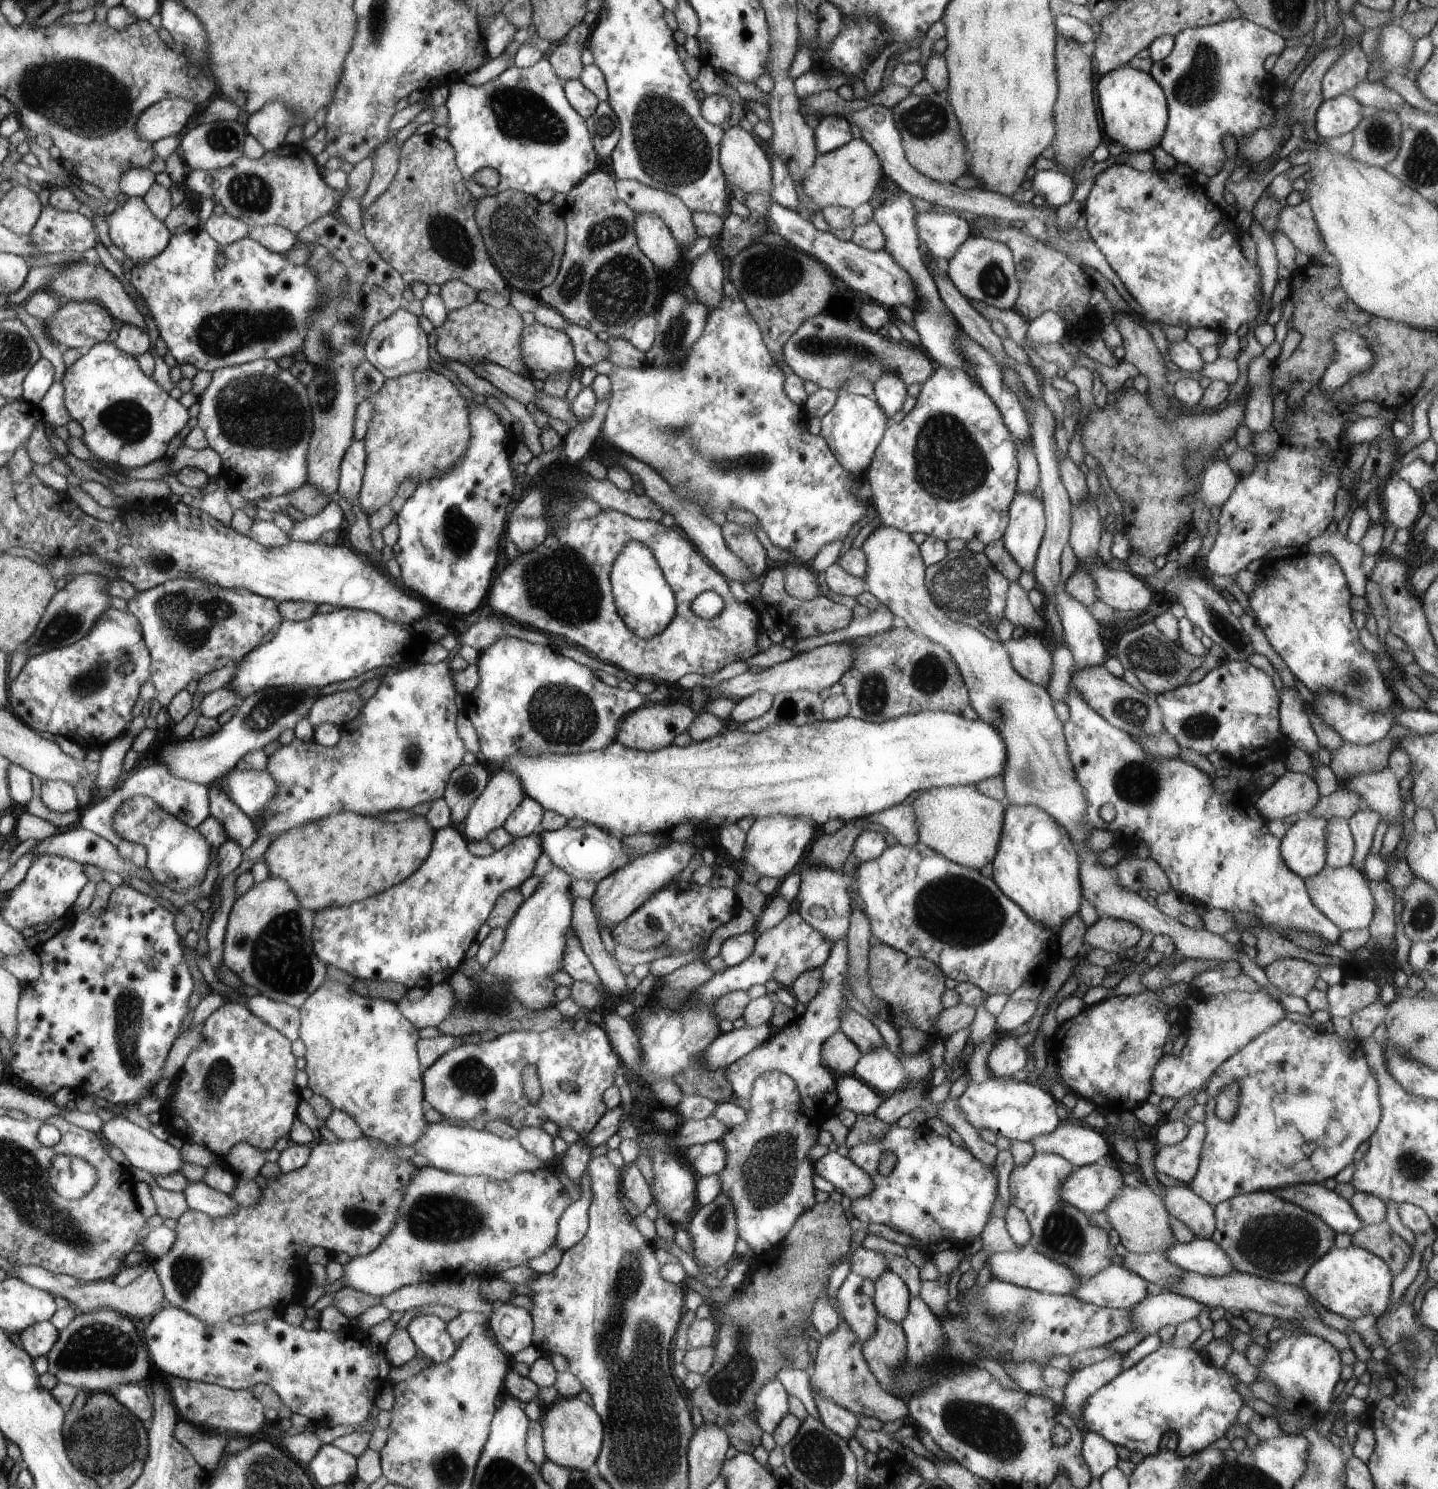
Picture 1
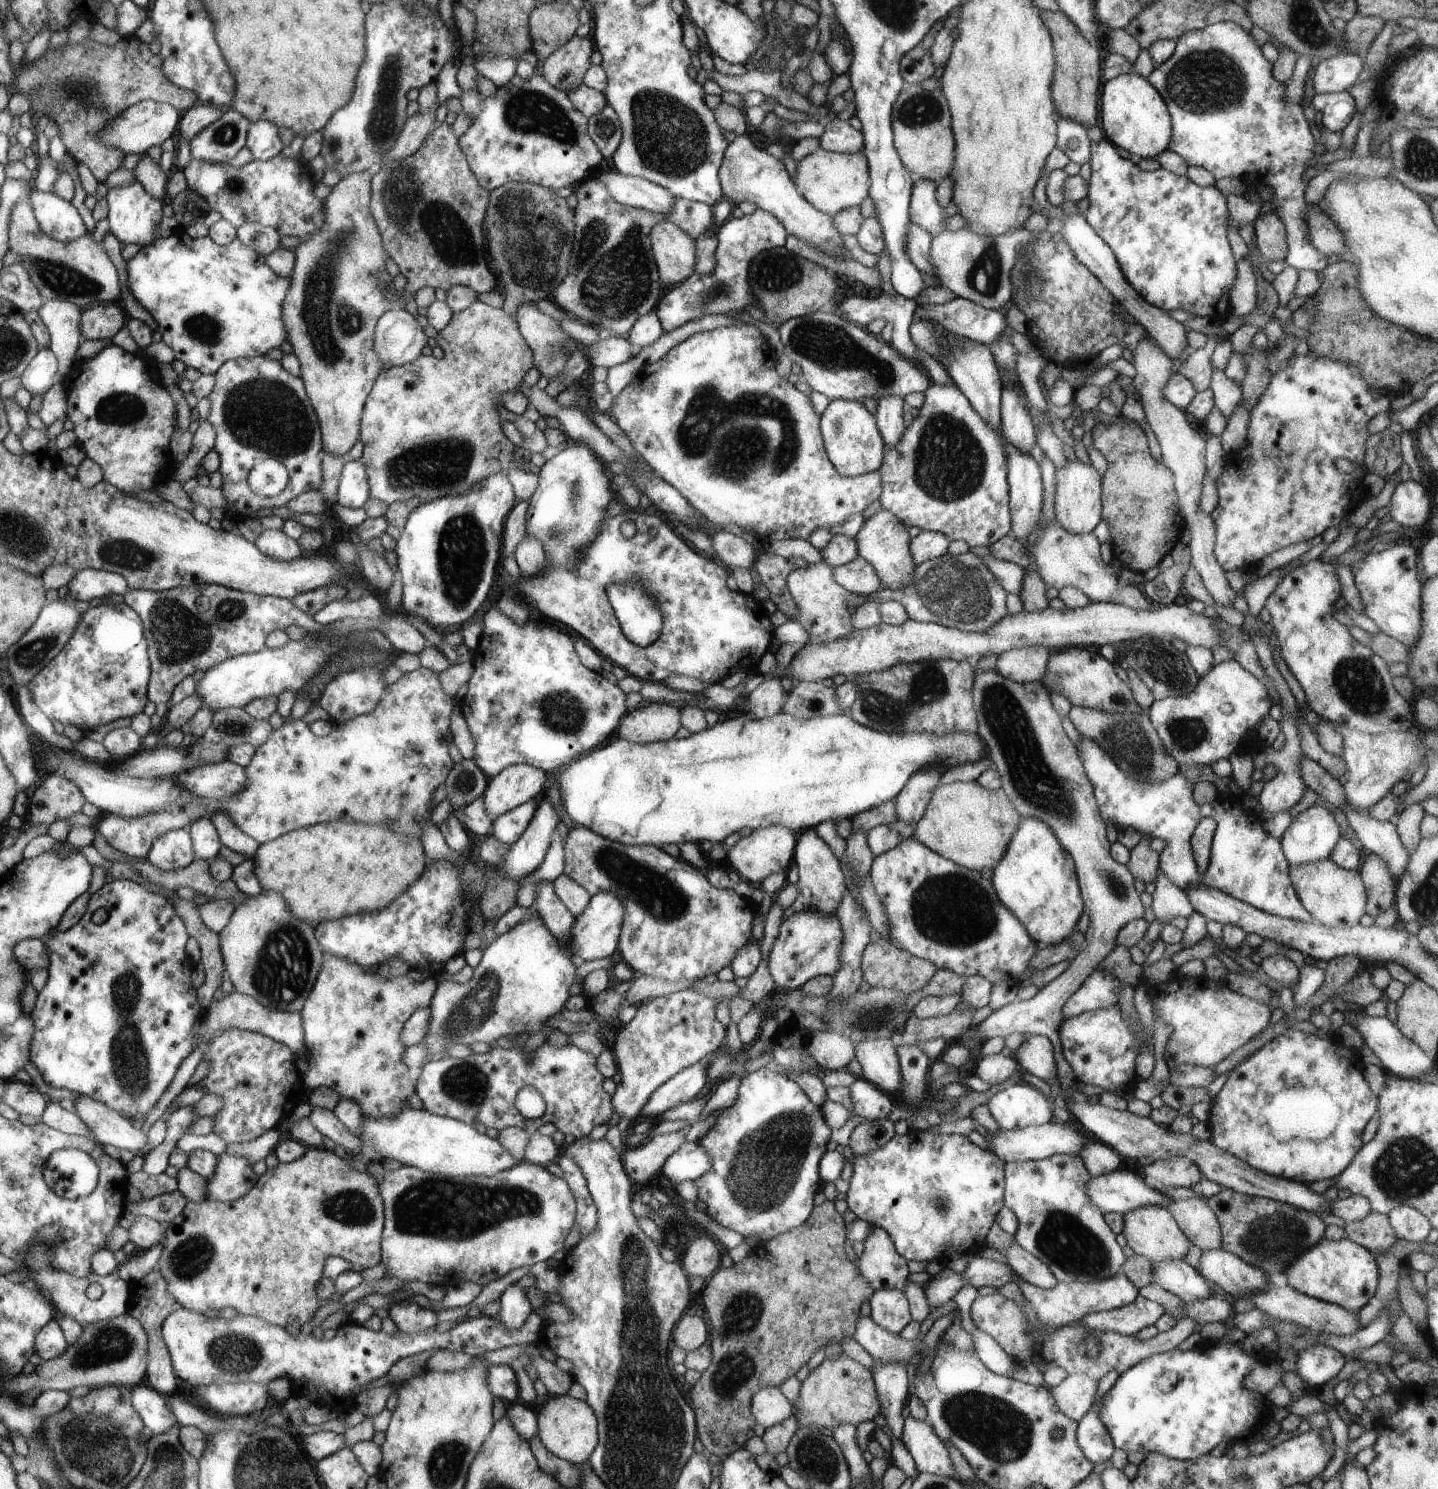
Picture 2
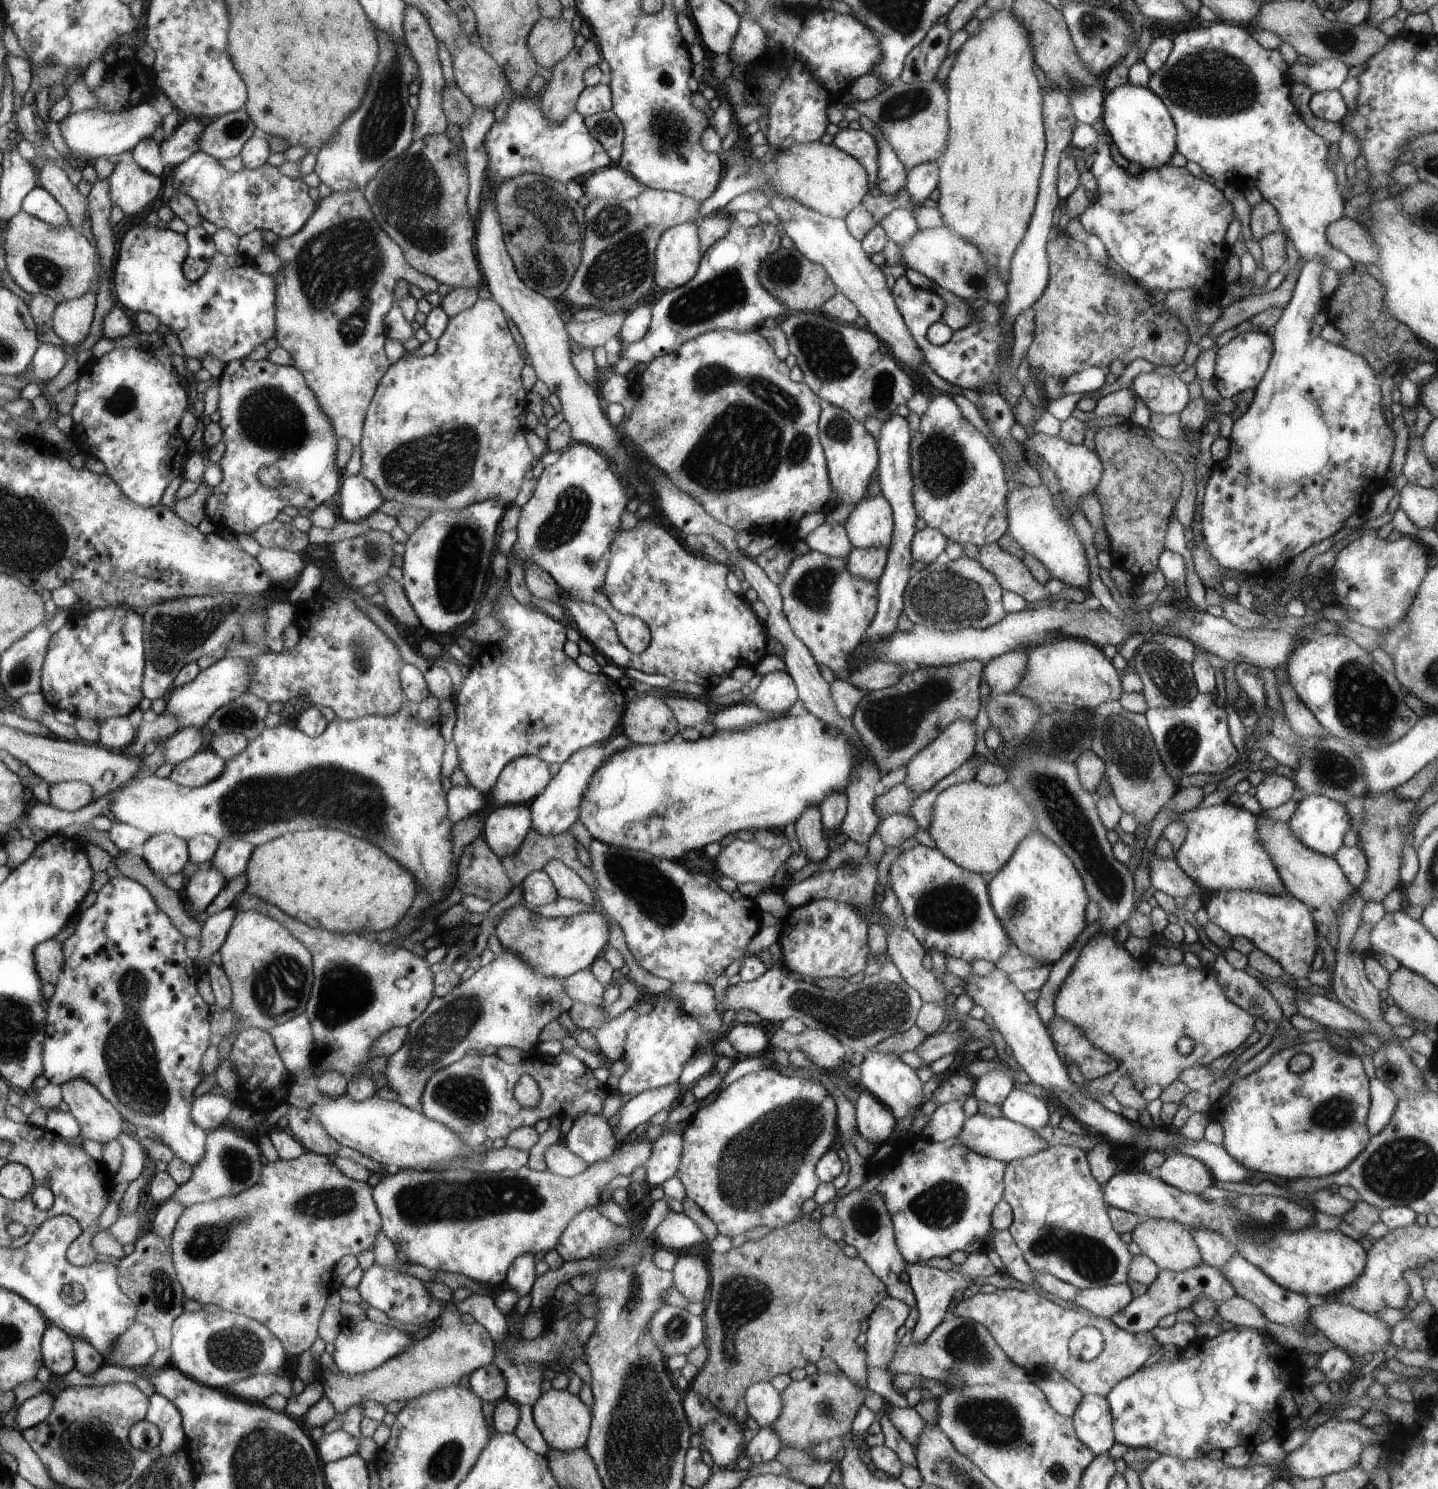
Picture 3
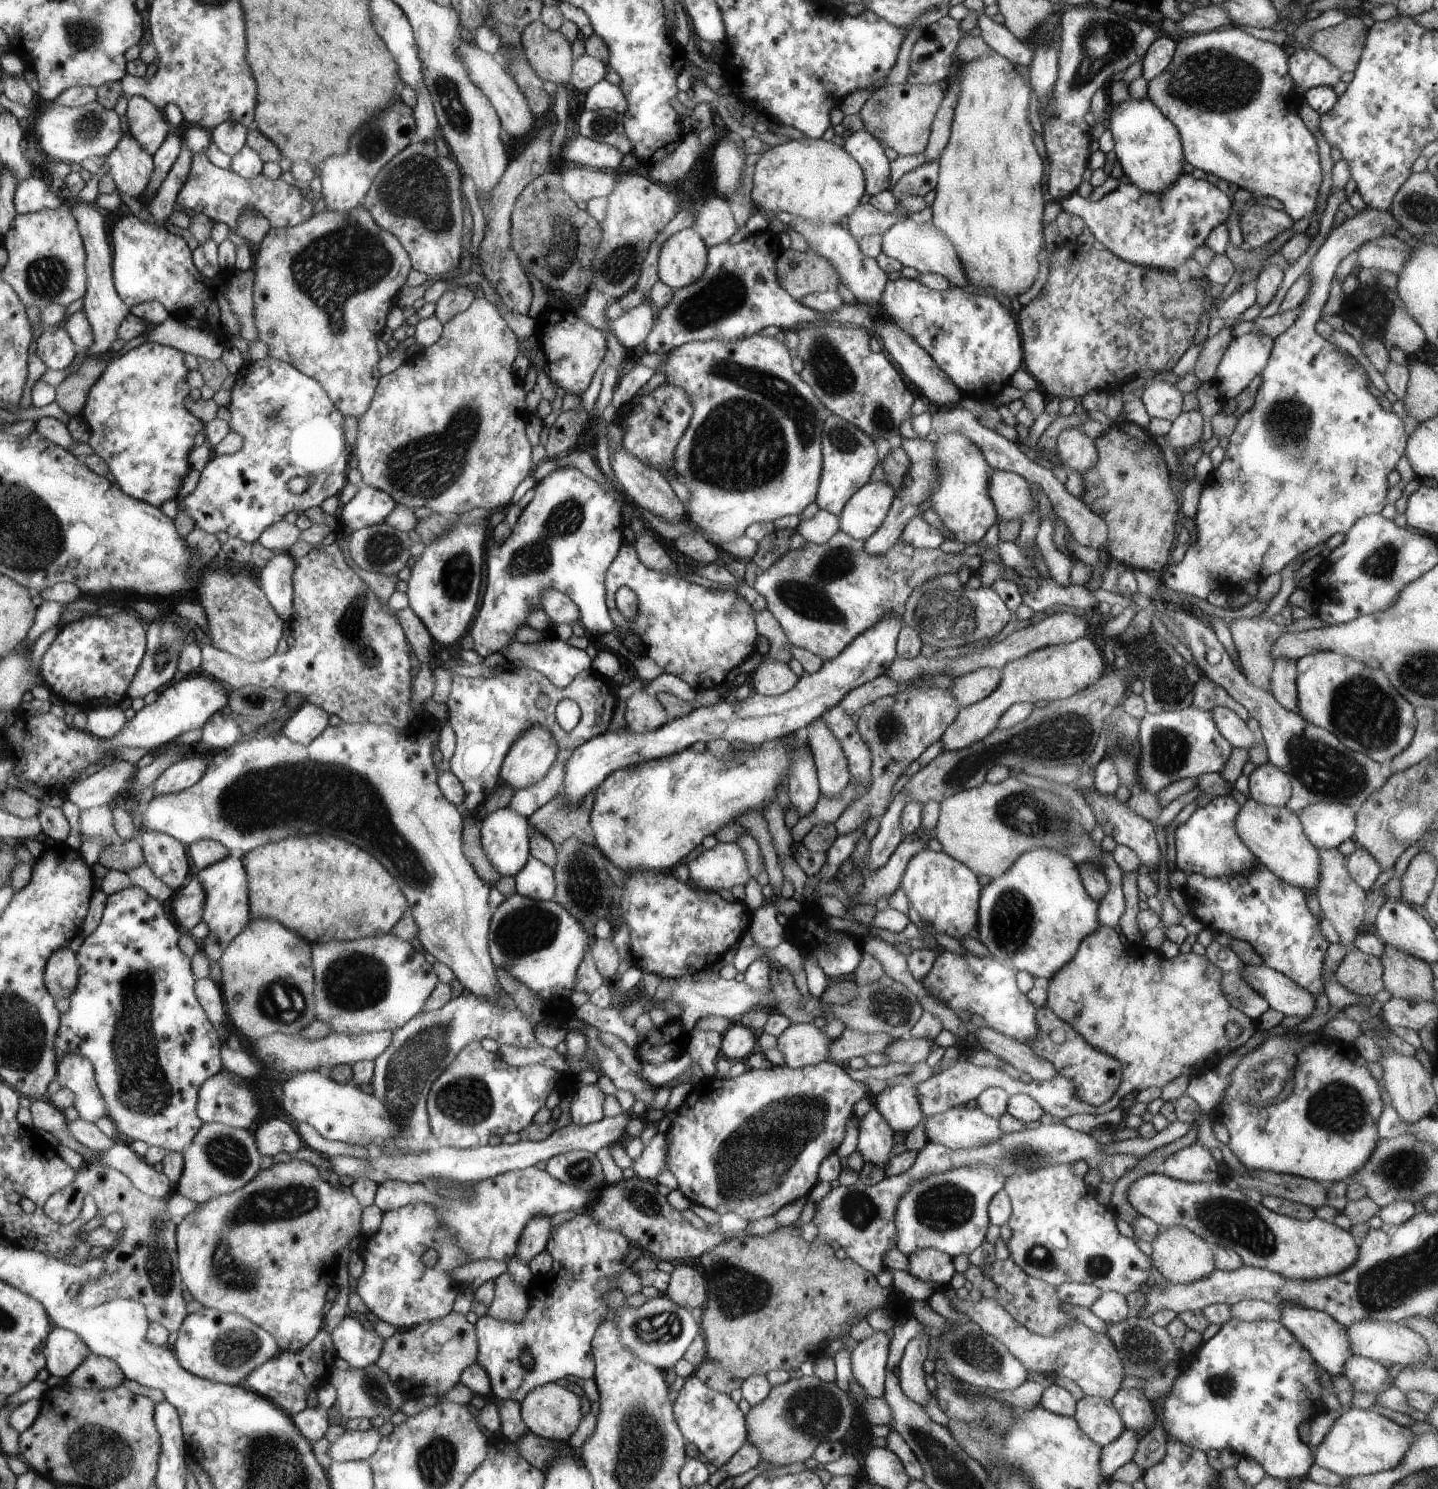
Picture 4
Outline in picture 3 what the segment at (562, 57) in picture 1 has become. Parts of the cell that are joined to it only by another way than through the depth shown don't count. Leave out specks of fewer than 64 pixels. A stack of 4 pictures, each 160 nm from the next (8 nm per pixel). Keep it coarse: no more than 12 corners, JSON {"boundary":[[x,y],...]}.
{"boundary":[[590,39],[554,66],[538,94],[546,118],[562,122],[601,61]]}

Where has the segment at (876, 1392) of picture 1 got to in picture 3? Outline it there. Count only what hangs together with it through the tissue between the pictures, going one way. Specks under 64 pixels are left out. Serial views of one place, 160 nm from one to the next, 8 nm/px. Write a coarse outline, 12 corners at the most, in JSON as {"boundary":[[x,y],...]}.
{"boundary":[[818,1372],[780,1393],[771,1428],[789,1448],[851,1432],[865,1389]]}

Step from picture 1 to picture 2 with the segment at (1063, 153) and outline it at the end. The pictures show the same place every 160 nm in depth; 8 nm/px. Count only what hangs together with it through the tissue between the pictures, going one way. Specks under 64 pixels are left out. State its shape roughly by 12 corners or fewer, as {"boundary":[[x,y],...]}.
{"boundary":[[1039,9],[1053,40],[1056,113],[1097,125],[1104,48],[1062,11]]}

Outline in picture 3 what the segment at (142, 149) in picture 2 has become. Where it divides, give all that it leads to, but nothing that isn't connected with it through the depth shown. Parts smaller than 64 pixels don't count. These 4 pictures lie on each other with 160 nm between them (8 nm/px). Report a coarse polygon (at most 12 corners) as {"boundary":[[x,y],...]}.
{"boundary":[[148,102],[60,120],[80,163],[152,138],[164,116]]}

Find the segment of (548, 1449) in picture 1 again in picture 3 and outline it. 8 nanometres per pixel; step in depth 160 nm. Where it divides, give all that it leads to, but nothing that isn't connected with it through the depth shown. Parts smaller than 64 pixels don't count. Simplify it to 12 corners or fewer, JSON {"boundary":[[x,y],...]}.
{"boundary":[[552,1388],[532,1407],[551,1449],[589,1442],[590,1410],[579,1396]]}

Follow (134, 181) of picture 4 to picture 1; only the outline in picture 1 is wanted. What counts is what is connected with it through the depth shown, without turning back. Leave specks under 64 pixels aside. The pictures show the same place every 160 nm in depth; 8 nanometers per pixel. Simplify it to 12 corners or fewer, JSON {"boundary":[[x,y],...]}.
{"boundary":[[145,200],[108,214],[112,243],[140,264],[174,236]]}

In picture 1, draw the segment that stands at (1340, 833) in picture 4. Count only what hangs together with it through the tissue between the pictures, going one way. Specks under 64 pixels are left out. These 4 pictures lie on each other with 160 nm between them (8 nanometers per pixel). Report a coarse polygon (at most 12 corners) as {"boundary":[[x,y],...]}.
{"boundary":[[1303,817],[1281,839],[1304,880],[1326,866],[1324,818]]}

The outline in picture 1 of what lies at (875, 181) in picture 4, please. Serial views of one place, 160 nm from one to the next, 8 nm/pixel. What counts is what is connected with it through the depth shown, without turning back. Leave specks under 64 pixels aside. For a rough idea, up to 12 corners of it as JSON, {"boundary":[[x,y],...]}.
{"boundary":[[838,115],[822,117],[815,131],[819,155],[854,138]]}

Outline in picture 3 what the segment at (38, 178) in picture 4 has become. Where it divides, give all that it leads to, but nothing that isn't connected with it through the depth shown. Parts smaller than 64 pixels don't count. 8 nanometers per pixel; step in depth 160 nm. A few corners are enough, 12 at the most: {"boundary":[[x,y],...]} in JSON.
{"boundary":[[38,185],[21,210],[49,223],[71,226],[62,204]]}

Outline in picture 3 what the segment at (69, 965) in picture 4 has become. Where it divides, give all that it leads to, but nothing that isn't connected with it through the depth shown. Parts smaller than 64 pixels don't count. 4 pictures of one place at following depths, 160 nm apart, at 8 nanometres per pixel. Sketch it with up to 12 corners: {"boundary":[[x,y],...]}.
{"boundary":[[51,939],[34,950],[40,978],[54,986],[65,969],[62,944]]}

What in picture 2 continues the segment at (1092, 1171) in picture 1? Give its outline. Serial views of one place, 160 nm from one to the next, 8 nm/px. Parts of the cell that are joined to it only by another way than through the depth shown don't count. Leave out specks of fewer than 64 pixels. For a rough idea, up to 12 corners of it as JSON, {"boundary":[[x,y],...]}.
{"boundary":[[1125,1167],[1092,1177],[1087,1195],[1121,1215],[1172,1202]]}

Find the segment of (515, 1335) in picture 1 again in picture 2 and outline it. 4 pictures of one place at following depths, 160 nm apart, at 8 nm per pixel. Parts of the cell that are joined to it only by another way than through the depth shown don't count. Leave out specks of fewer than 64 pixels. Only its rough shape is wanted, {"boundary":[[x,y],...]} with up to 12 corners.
{"boundary":[[512,1283],[499,1297],[498,1317],[521,1327],[533,1311],[526,1291]]}

